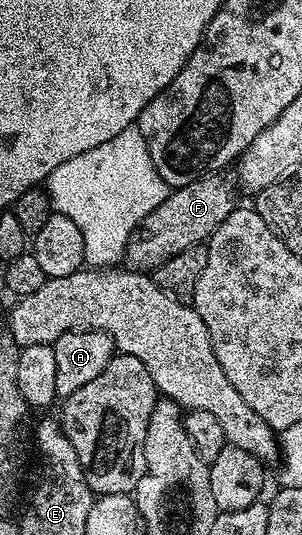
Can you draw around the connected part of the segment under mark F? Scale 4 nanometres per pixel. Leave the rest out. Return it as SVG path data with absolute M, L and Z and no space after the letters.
M225 174L204 176L201 180L191 182L182 188L174 188L169 196L147 218L143 218L140 226L133 231L125 247L124 263L130 269L152 273L167 258L175 258L179 250L187 250L187 246L205 244L213 231L231 214L235 207L233 188L235 184Z

